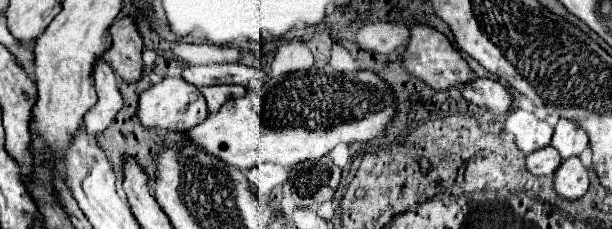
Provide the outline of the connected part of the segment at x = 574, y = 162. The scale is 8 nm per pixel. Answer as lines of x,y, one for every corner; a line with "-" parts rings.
567,158
553,174
553,188
567,200
581,198
589,188
589,172
579,158

